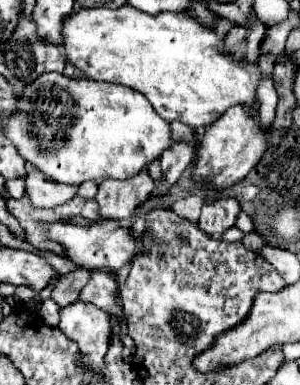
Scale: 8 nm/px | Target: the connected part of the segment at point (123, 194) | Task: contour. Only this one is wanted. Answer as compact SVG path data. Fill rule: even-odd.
M145 169L135 177L129 177L119 183L103 181L95 197L99 203L99 219L131 221L135 207L147 201L153 187L155 187L155 181L149 179Z

